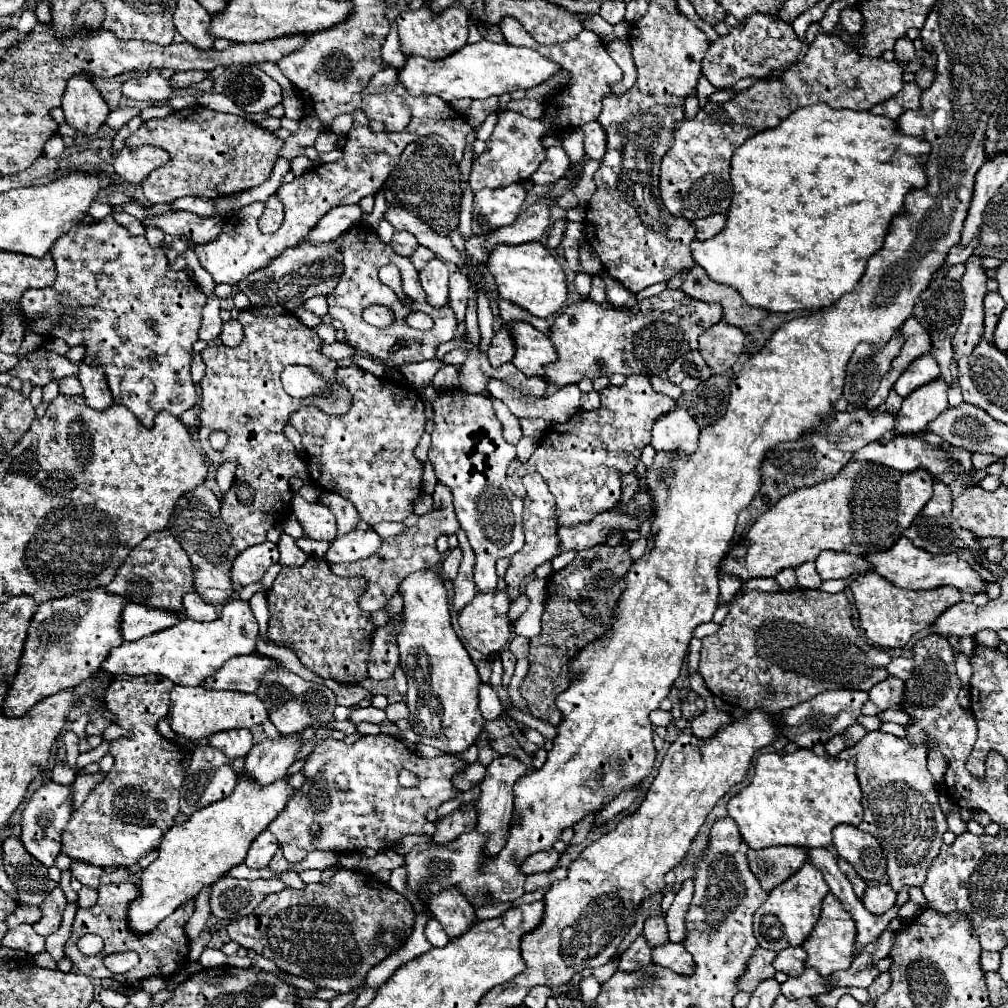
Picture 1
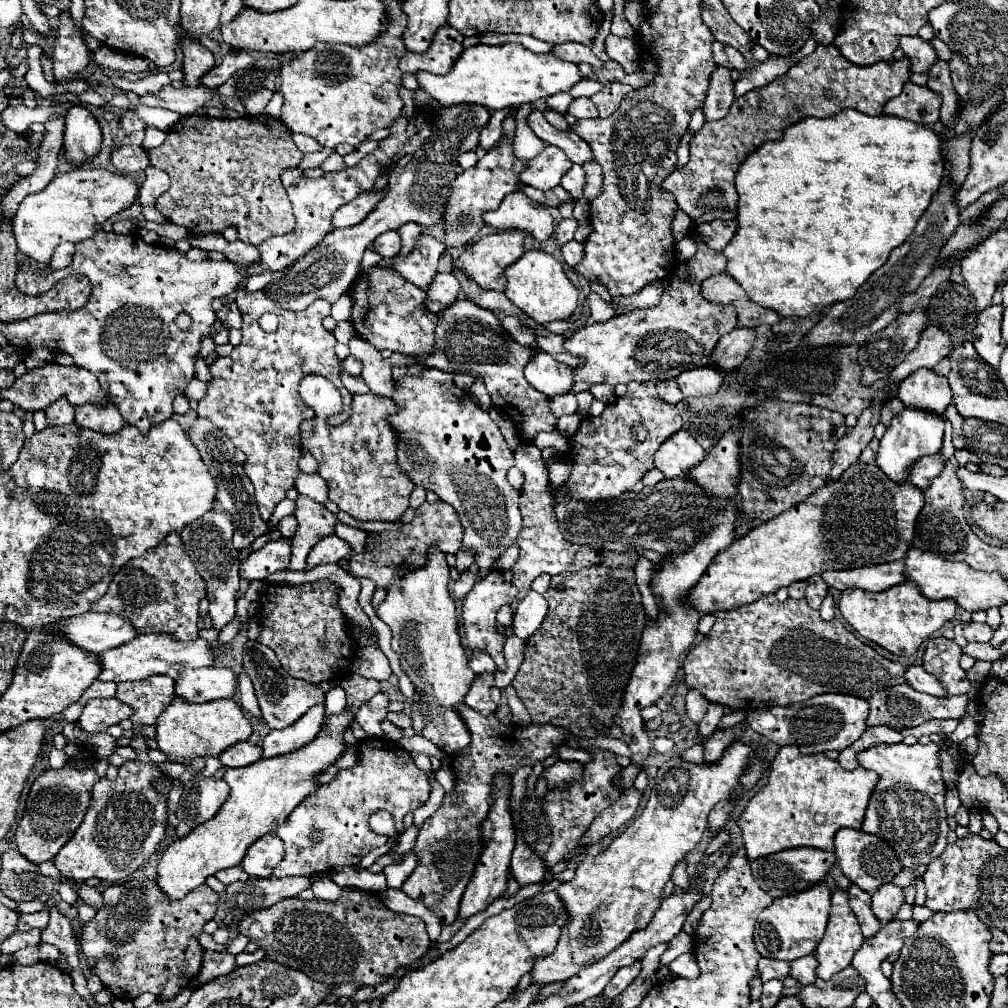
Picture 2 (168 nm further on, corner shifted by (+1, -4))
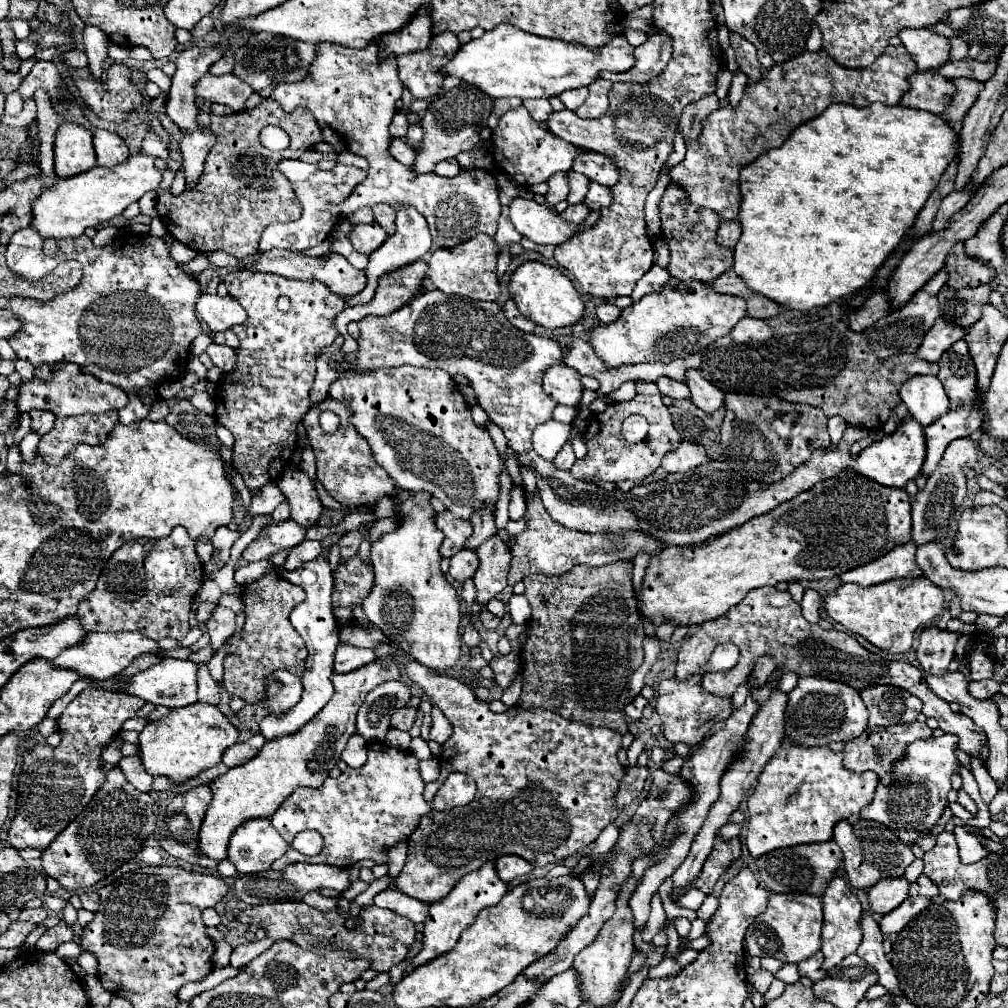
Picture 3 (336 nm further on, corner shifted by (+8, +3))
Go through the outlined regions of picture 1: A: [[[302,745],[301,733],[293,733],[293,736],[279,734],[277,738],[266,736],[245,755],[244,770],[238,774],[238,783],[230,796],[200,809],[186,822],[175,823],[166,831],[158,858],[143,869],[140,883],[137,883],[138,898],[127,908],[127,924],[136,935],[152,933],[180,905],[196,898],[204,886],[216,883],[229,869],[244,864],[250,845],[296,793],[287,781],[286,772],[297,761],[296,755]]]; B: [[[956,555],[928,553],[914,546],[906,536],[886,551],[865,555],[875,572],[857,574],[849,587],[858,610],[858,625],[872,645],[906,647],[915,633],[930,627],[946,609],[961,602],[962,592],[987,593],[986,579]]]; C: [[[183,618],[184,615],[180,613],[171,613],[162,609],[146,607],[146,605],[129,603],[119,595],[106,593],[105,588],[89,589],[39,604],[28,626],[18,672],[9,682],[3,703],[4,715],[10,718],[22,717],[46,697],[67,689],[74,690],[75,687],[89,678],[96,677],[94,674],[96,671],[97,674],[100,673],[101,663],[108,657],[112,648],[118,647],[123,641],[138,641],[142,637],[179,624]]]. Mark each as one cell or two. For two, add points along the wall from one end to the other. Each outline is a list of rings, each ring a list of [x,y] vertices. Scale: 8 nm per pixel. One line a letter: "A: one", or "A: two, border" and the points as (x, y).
A: two, border (242, 773), (263, 786), (286, 776)
B: two, border (874, 572), (901, 588), (932, 589), (950, 585), (961, 592)
C: two, border (127, 602), (121, 609), (118, 623), (119, 632), (123, 640)

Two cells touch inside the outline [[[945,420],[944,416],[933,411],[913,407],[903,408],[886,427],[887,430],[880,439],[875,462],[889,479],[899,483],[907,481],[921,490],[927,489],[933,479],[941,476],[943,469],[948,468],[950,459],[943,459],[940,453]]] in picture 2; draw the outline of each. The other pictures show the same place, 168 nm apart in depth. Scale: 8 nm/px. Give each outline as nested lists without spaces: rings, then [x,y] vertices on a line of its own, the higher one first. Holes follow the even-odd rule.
[[[913,407],[903,408],[886,427],[887,430],[880,439],[875,462],[889,479],[899,483],[906,481],[909,469],[915,461],[923,456],[940,452],[943,445],[945,420],[944,416],[933,411]]]
[[[940,452],[923,456],[910,467],[906,481],[925,490],[931,485],[933,479],[941,476],[943,469],[948,468],[949,460],[943,459]]]

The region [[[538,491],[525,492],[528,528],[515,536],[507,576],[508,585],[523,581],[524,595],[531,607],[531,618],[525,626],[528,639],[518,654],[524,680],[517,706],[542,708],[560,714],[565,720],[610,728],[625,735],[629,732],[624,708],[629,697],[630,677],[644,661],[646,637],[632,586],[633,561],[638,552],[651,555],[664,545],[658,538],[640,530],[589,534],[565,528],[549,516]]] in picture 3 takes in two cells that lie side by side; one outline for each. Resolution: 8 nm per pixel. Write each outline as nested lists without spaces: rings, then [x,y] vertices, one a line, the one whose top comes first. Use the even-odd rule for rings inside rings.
[[[538,491],[525,492],[527,504],[525,514],[529,519],[528,528],[515,536],[515,545],[511,547],[512,559],[507,576],[508,585],[523,581],[525,576],[532,574],[560,577],[578,565],[599,568],[621,561],[633,562],[638,552],[651,555],[664,546],[658,538],[642,533],[640,530],[589,534],[565,528],[549,516],[548,511],[542,505],[541,494],[538,494]]]
[[[621,561],[599,568],[574,566],[560,577],[543,574],[524,577],[524,595],[531,607],[531,618],[525,626],[528,639],[518,654],[524,679],[518,707],[542,708],[560,714],[565,720],[610,728],[621,735],[629,732],[624,708],[629,697],[630,677],[644,661],[646,637],[632,586],[632,568],[633,562]]]

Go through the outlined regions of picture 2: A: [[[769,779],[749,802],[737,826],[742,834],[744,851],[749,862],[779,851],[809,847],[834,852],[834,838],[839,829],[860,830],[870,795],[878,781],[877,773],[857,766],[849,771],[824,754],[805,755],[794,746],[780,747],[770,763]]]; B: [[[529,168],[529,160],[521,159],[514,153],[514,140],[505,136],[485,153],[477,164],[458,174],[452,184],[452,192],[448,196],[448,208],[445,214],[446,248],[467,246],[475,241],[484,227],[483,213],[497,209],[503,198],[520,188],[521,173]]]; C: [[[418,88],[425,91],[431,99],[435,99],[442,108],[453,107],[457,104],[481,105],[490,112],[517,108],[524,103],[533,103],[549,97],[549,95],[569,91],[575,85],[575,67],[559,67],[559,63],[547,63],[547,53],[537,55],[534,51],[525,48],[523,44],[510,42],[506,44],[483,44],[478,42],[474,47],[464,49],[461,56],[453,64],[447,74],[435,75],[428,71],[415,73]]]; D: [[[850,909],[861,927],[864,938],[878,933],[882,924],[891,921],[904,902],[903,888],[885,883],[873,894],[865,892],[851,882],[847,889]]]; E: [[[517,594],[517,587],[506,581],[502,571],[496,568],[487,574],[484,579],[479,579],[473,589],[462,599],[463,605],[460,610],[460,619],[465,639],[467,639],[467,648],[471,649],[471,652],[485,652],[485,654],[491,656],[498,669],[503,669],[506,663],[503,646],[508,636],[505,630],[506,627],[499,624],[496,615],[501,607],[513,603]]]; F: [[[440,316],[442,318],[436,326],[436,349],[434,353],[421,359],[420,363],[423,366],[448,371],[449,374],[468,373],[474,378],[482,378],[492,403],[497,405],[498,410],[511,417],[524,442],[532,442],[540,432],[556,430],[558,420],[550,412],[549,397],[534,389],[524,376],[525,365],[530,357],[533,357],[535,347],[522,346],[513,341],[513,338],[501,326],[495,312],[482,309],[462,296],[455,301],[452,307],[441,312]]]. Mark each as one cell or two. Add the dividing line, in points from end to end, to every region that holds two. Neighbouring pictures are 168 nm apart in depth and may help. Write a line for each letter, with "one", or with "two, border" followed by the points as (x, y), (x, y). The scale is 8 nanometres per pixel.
A: one
B: one
C: one
D: two, border (872, 894), (870, 896), (870, 908), (881, 924)
E: one
F: one

